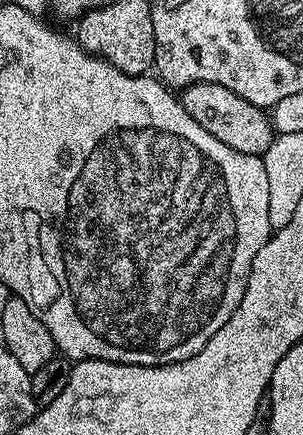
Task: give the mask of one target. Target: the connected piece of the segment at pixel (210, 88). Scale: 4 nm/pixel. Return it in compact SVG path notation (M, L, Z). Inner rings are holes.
M194 83L188 85L179 94L186 115L198 123L198 127L206 127L214 139L226 143L226 147L234 147L234 151L242 151L242 155L263 157L274 140L274 128L271 116L256 105L246 103L242 95L234 95L226 87L218 83Z

